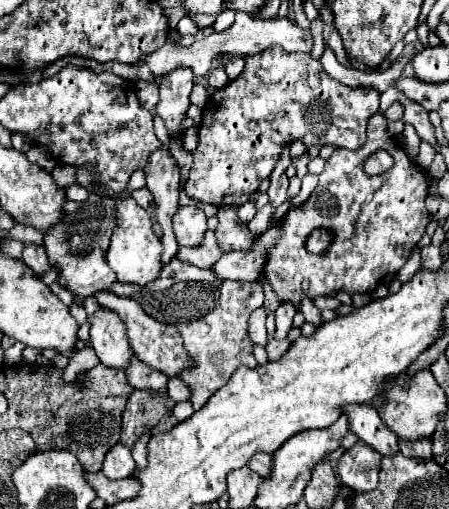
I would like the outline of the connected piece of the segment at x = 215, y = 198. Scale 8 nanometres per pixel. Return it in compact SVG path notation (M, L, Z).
M272 46L256 56L246 56L244 72L228 82L224 88L216 90L202 112L200 122L200 144L194 150L194 166L186 184L190 198L204 204L244 204L258 190L260 180L268 178L286 142L300 138L306 146L312 144L334 144L348 150L358 150L366 142L366 124L378 112L380 92L374 88L350 88L336 80L330 80L318 60L310 54L296 52L288 54L280 46Z

